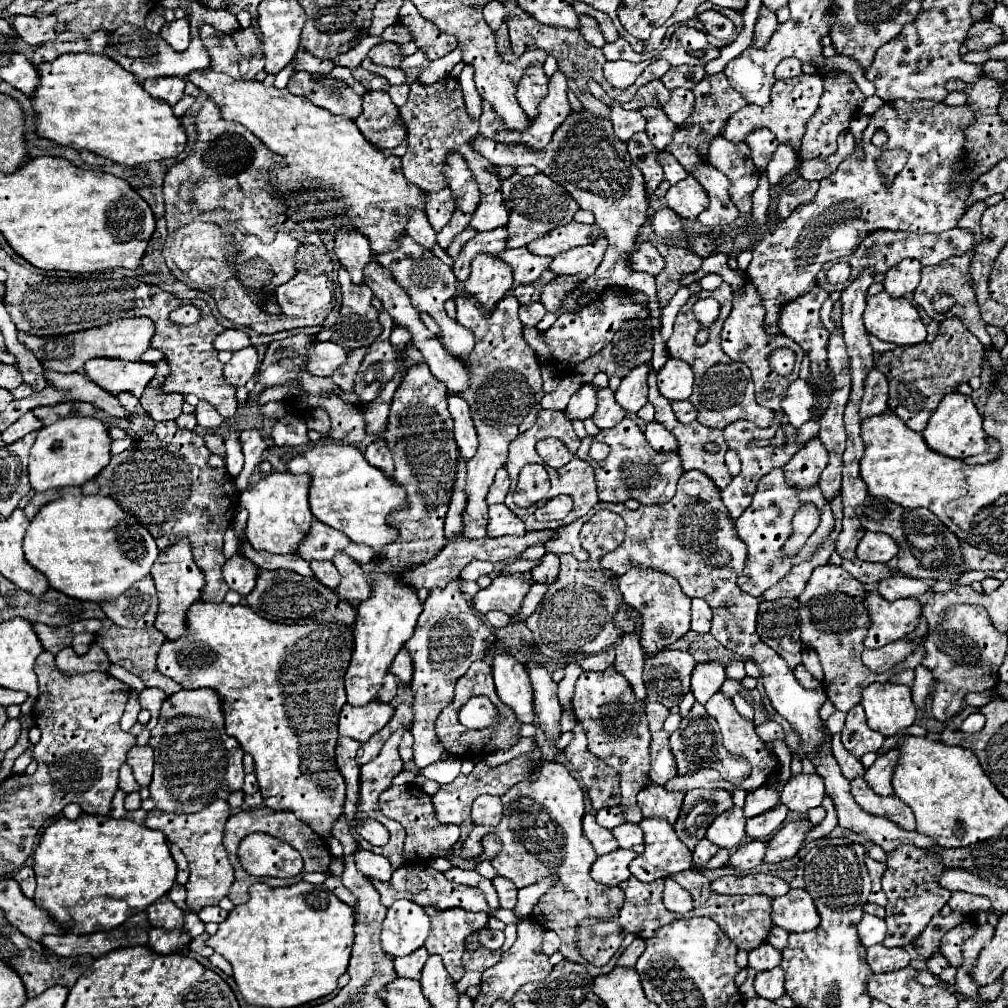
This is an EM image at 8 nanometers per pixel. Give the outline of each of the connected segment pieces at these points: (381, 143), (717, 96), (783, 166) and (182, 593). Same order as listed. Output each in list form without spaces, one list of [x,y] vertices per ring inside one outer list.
[[[366,92],[364,112],[356,118],[360,132],[380,150],[394,148],[406,136],[406,132],[396,124],[398,108],[392,104],[386,92]]]
[[[724,72],[718,74],[706,74],[696,86],[694,86],[694,96],[696,96],[696,104],[694,104],[694,112],[692,118],[688,118],[688,122],[684,122],[684,126],[680,126],[674,134],[674,140],[666,146],[666,150],[676,156],[676,160],[680,160],[680,164],[686,168],[686,172],[694,172],[696,164],[704,162],[708,158],[708,146],[714,138],[722,136],[728,118],[738,112],[740,108],[746,106],[744,98],[740,98],[740,94],[736,94],[736,90],[732,90],[728,78]]]
[[[780,144],[776,148],[776,156],[772,158],[772,162],[766,168],[766,178],[770,182],[770,186],[778,186],[794,168],[796,168],[798,160],[796,160],[796,152],[790,146]]]
[[[176,542],[168,550],[160,552],[160,558],[156,560],[156,566],[152,566],[152,578],[158,590],[158,618],[154,622],[156,628],[160,628],[168,640],[176,640],[180,636],[188,634],[188,622],[186,612],[192,604],[196,604],[204,590],[204,574],[192,560],[192,550],[188,542]]]

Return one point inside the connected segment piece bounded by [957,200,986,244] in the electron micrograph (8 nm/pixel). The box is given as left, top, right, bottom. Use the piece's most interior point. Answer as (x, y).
(971, 220)

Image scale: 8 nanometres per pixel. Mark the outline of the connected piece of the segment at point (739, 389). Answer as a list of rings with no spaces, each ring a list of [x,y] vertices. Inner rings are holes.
[[[726,282],[720,288],[716,288],[714,292],[702,290],[698,294],[692,294],[690,300],[680,308],[680,312],[676,316],[674,332],[672,332],[670,340],[668,340],[668,354],[672,358],[686,360],[692,366],[692,370],[694,370],[696,382],[694,382],[694,392],[692,392],[689,401],[698,408],[698,422],[702,422],[702,424],[706,424],[710,428],[724,428],[728,422],[744,418],[744,420],[754,422],[760,428],[768,428],[774,422],[776,414],[772,410],[756,404],[756,400],[754,400],[754,384],[752,384],[752,378],[750,378],[750,370],[744,364],[730,360],[722,352],[722,346],[720,346],[720,330],[722,330],[724,320],[730,314],[730,308],[732,308],[732,286],[726,284]],[[698,298],[714,298],[714,300],[720,302],[720,316],[710,326],[710,338],[708,338],[706,344],[698,344],[696,338],[694,338],[696,332],[698,332],[698,322],[696,322],[696,318],[692,314],[692,306],[694,306],[694,302]],[[732,362],[734,362],[734,368],[728,368],[728,366],[732,366]]]

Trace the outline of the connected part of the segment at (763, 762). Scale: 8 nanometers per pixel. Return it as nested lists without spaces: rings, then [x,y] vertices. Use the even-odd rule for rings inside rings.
[[[716,692],[716,694],[706,702],[706,712],[718,722],[720,732],[722,732],[722,744],[724,744],[724,748],[726,748],[730,754],[734,754],[734,756],[746,758],[746,760],[750,762],[750,766],[752,766],[750,776],[740,782],[740,788],[750,792],[750,790],[756,790],[758,786],[766,784],[768,778],[772,776],[772,772],[778,770],[778,758],[774,758],[772,752],[766,752],[766,750],[764,750],[764,742],[762,742],[760,736],[756,734],[754,722],[748,720],[748,718],[744,718],[744,716],[740,716],[738,710],[734,708],[732,700],[730,700],[728,696],[724,696],[722,692]]]

